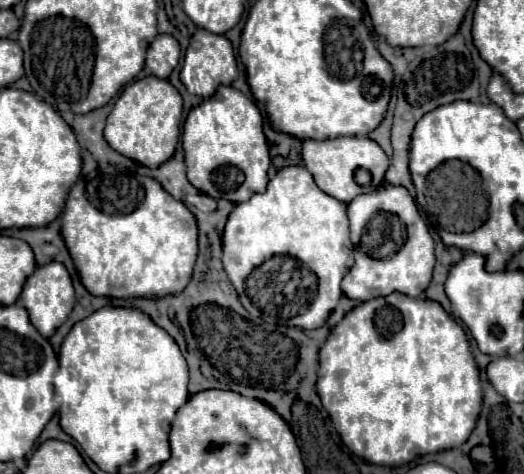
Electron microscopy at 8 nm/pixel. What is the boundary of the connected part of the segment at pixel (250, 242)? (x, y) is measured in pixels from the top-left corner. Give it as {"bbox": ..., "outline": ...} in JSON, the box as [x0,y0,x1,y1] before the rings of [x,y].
{"bbox":[223,166,353,330],"outline":[[[303,166],[281,168],[275,174],[275,178],[269,180],[267,192],[253,194],[247,202],[241,202],[233,208],[233,212],[229,214],[227,226],[223,230],[223,266],[241,298],[245,298],[245,278],[251,274],[251,270],[275,254],[283,254],[283,290],[281,290],[281,300],[277,300],[277,324],[293,326],[301,330],[321,328],[327,322],[329,314],[335,310],[339,298],[343,296],[339,284],[343,276],[349,272],[349,268],[353,266],[353,244],[349,240],[347,204],[319,190],[317,184],[313,182],[313,176]]]}

